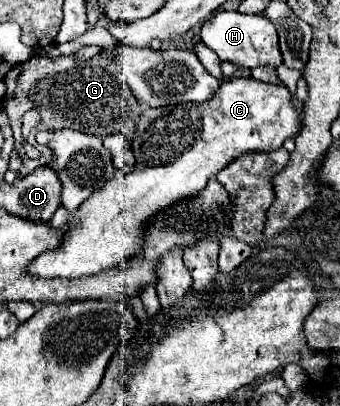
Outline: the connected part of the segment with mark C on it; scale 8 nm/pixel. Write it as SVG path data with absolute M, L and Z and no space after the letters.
M230 78L224 80L218 88L218 92L204 104L176 104L176 106L164 106L164 108L148 108L136 126L132 150L136 154L136 166L130 174L116 172L110 182L104 184L74 216L74 220L68 224L68 234L64 244L54 252L44 252L34 260L34 264L28 268L30 274L42 276L42 278L80 278L80 276L92 276L106 268L112 268L120 264L122 260L134 256L138 252L138 244L142 244L142 220L146 216L154 216L158 208L166 208L166 204L174 204L182 200L182 196L194 196L194 192L200 192L210 176L218 174L222 168L226 168L232 160L240 158L246 152L270 152L276 148L282 148L282 144L298 136L302 130L302 114L292 104L292 92L282 84L270 84L260 82L254 78Z

